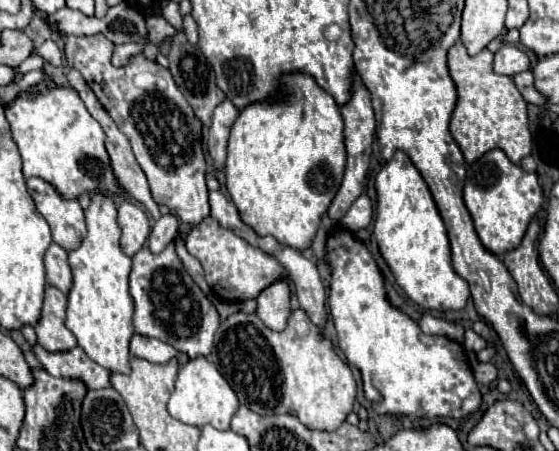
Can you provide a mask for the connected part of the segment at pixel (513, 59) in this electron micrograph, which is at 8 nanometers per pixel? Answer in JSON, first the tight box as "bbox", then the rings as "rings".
{"bbox":[493,45,531,75],"rings":[[[503,45],[493,59],[493,71],[499,75],[517,75],[521,71],[527,71],[531,65],[529,57],[525,51],[513,47],[513,45]]]}

